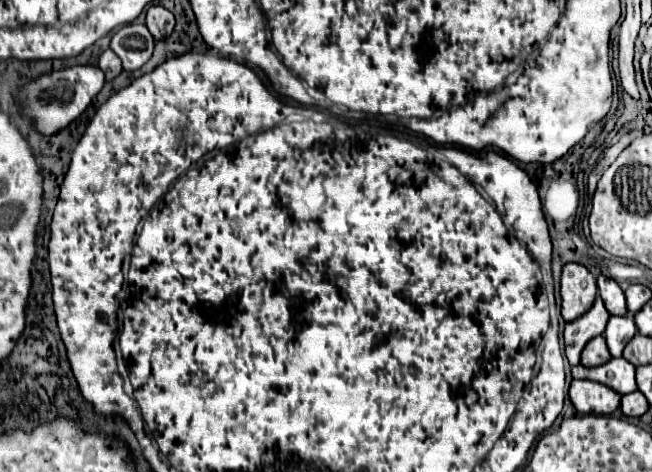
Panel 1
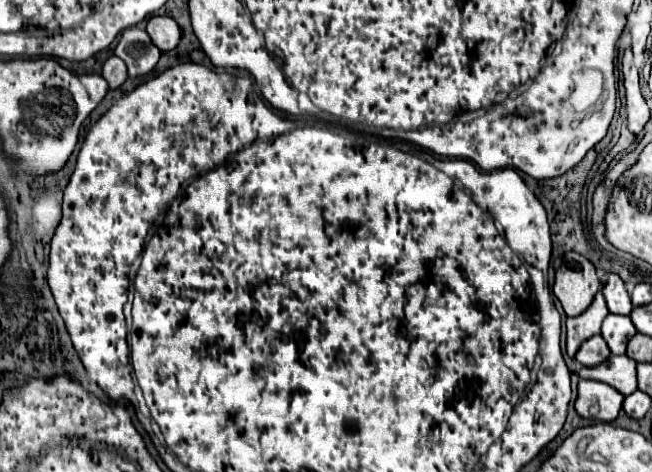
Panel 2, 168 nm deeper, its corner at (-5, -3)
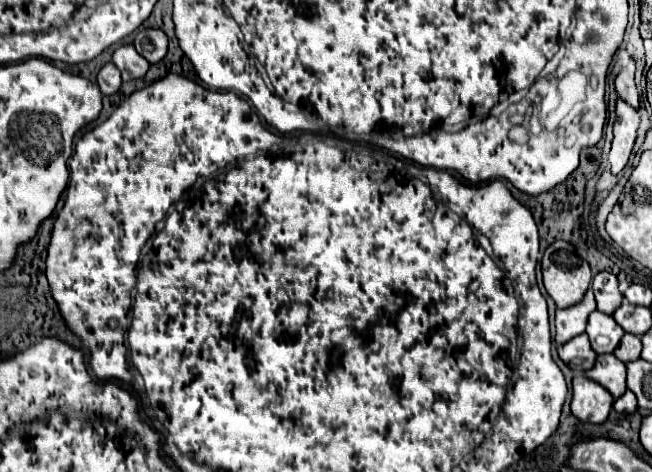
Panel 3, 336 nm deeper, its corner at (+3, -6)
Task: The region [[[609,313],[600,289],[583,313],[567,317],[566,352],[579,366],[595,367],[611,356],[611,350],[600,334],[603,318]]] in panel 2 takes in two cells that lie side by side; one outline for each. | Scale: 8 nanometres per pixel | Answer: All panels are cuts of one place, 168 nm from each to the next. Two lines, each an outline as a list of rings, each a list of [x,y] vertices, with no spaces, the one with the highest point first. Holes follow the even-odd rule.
[[[600,289],[595,294],[591,305],[588,305],[583,313],[576,315],[576,317],[567,317],[567,322],[565,323],[567,325],[566,352],[569,357],[574,358],[583,341],[600,334],[603,318],[607,317],[609,313],[609,308],[607,308],[605,298]]]
[[[601,334],[594,335],[579,346],[579,350],[575,353],[574,359],[579,366],[595,367],[611,356],[611,350],[607,346]]]

